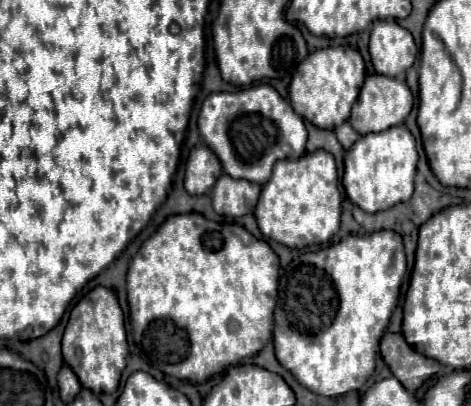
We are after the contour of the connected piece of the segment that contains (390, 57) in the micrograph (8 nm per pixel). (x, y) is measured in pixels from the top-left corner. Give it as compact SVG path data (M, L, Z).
M380 19L374 21L372 25L372 33L370 33L370 55L372 55L372 65L376 69L376 73L386 75L386 77L400 77L404 75L404 71L408 67L412 67L412 63L416 61L416 43L414 37L408 29L400 27L394 19Z

